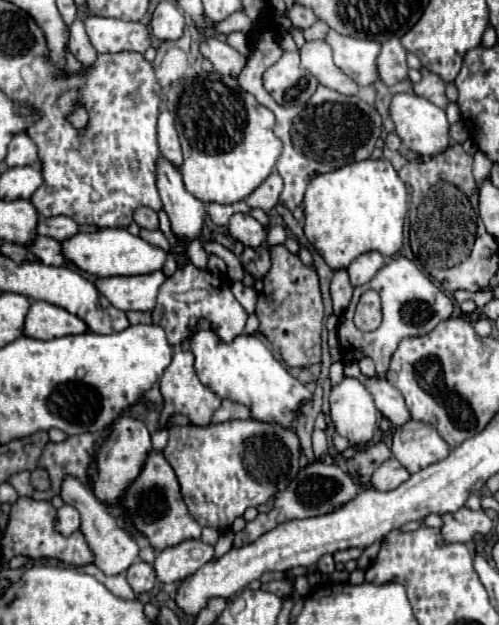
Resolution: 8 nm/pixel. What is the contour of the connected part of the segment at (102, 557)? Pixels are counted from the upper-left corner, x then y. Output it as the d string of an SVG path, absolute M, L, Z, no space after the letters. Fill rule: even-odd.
M67 476L65 482L63 482L63 488L61 488L61 498L65 504L73 506L79 510L81 514L81 534L85 536L85 542L89 544L95 560L93 564L97 568L101 568L107 576L115 576L115 574L121 574L125 572L133 560L137 558L139 554L139 546L137 542L133 540L133 536L127 532L127 528L123 528L123 522L119 518L115 518L97 498L93 492L89 492L89 488L85 488L77 478L71 478Z

